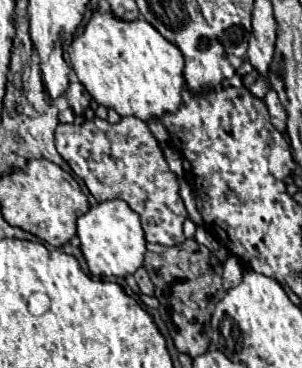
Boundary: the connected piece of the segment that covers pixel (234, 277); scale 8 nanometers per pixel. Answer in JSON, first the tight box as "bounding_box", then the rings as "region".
{"bounding_box":[223,254,243,290],"region":[[[229,254],[223,262],[223,288],[229,290],[233,286],[237,286],[243,278],[243,264],[237,256]]]}

